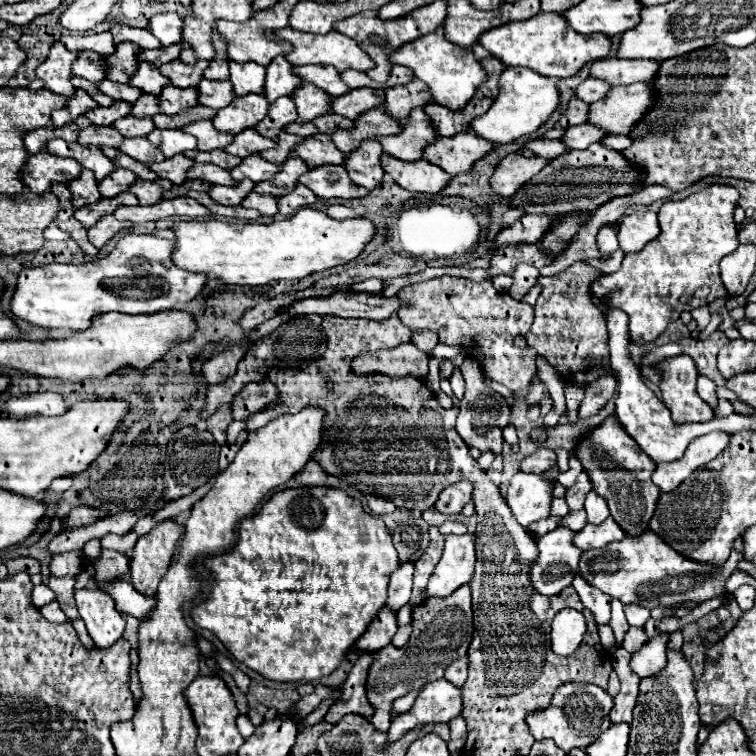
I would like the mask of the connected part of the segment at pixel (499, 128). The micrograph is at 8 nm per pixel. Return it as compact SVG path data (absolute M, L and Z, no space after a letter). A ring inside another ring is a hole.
M506 67L506 71L500 77L500 95L496 97L488 113L472 121L470 131L488 141L494 141L496 145L512 143L524 135L538 131L552 117L552 113L558 111L558 105L560 91L556 87L556 79L542 77L536 71L524 67Z

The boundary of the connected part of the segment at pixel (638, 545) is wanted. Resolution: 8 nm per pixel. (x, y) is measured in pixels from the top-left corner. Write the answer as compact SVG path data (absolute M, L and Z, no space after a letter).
M646 531L644 535L630 539L624 537L620 541L612 541L602 549L584 551L580 557L578 573L602 593L616 597L622 605L642 605L646 609L654 607L672 607L684 601L702 603L706 599L718 597L724 593L726 579L736 571L742 553L732 551L724 567L708 567L708 563L692 563L684 559L680 553L672 551L656 533Z

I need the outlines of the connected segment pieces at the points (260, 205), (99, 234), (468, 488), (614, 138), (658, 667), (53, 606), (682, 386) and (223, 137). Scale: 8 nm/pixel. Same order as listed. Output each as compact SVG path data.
M252 191L248 195L248 199L244 199L242 205L250 207L250 209L258 209L262 215L276 215L278 213L278 197L272 197L272 195L258 195Z
M106 215L104 219L100 219L100 223L92 229L88 229L88 239L92 241L94 247L104 247L118 231L122 229L130 229L132 223L124 223L124 221L118 221L114 219L114 215Z
M460 481L452 487L446 487L440 493L434 507L444 515L458 515L464 509L464 505L470 501L470 495L472 495L472 483Z
M608 135L608 139L604 139L602 143L608 145L608 147L612 147L612 149L620 149L620 151L624 151L624 149L630 147L632 139L630 139L628 135Z
M660 633L652 639L648 639L636 653L632 653L630 669L638 677L656 675L664 669L666 663L666 645L668 645L668 633Z
M56 601L40 607L40 613L42 613L44 619L50 621L50 623L62 623L62 621L66 621L66 615L64 615L64 611L60 609L60 605L58 605Z
M688 355L670 357L660 361L658 367L662 371L662 383L660 383L662 399L676 423L690 423L690 421L702 423L714 419L712 407L706 401L702 401L696 393L698 367L692 361L692 357Z
M196 121L184 127L186 133L194 135L198 139L198 149L200 151L214 151L214 149L224 149L234 141L234 135L218 131L212 121Z

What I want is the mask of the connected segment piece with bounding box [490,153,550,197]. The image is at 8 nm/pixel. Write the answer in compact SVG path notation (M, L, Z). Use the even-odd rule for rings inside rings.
M522 153L508 155L502 159L500 167L496 167L494 175L490 177L492 189L502 197L512 197L526 181L530 181L538 171L542 171L550 159L544 157L524 157Z

